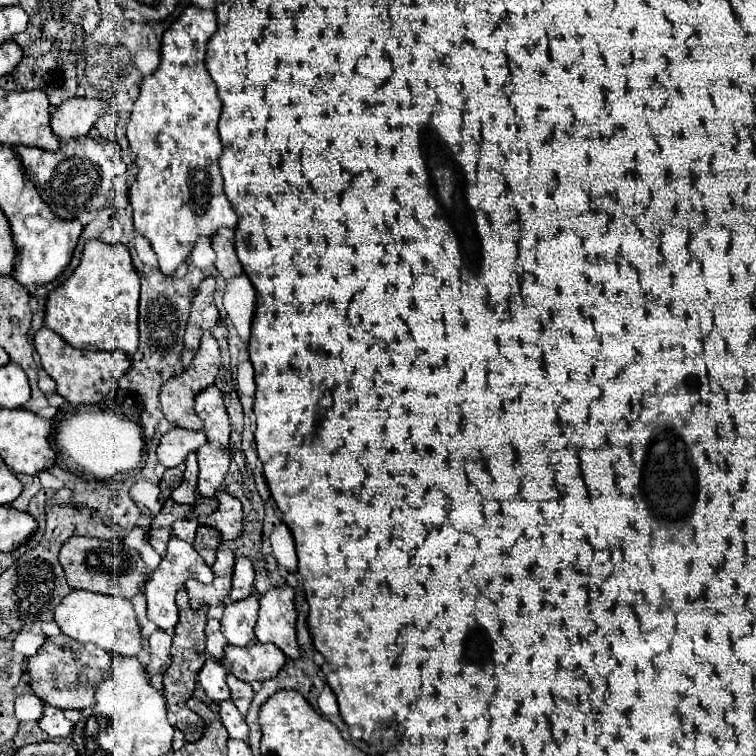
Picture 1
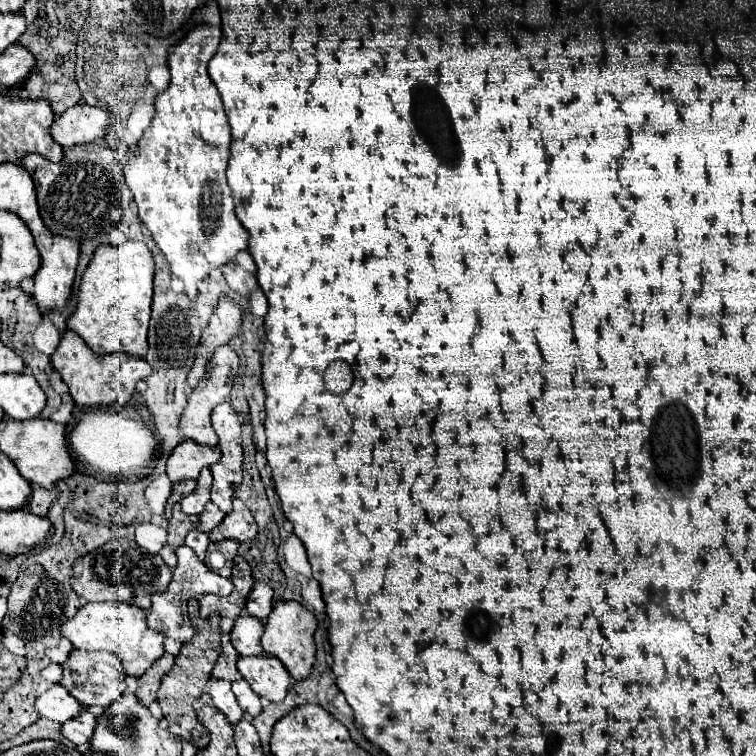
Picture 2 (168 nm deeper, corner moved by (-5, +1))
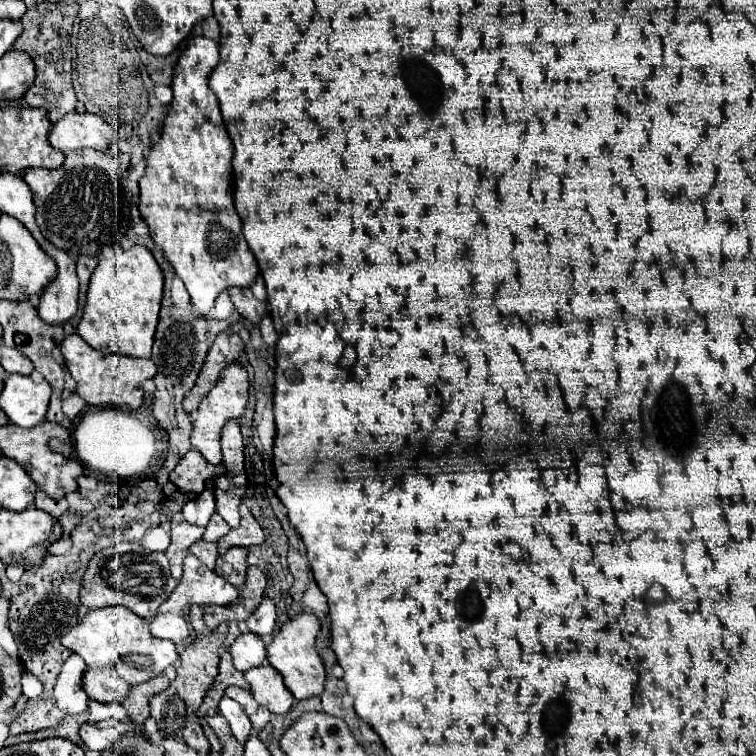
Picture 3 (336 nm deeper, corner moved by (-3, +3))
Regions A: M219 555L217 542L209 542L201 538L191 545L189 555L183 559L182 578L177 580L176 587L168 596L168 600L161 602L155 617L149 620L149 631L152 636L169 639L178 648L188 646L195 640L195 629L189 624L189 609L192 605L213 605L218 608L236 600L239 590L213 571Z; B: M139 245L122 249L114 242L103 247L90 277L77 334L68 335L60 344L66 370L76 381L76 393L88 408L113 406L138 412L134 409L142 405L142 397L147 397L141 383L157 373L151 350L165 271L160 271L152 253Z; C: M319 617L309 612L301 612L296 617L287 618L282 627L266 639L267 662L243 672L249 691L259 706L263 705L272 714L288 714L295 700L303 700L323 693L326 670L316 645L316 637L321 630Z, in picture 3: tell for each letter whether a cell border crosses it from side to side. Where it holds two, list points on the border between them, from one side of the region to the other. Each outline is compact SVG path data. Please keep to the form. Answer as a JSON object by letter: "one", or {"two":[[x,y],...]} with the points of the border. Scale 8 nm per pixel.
{"A":{"two":[[189,553],[191,552],[212,570]]},"B":{"two":[[77,334],[100,351],[150,358]]},"C":{"two":[[266,662],[279,674],[283,684],[295,699]]}}

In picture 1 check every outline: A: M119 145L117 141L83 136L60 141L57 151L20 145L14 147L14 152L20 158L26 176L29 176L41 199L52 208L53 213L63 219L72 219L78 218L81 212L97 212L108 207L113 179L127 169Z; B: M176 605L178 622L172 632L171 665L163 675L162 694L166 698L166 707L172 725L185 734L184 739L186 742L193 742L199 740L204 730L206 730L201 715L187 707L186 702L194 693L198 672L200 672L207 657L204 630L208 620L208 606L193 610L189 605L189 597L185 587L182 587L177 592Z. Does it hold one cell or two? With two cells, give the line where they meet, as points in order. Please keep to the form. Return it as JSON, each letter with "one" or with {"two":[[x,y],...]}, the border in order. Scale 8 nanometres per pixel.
{"A":"one","B":"one"}

